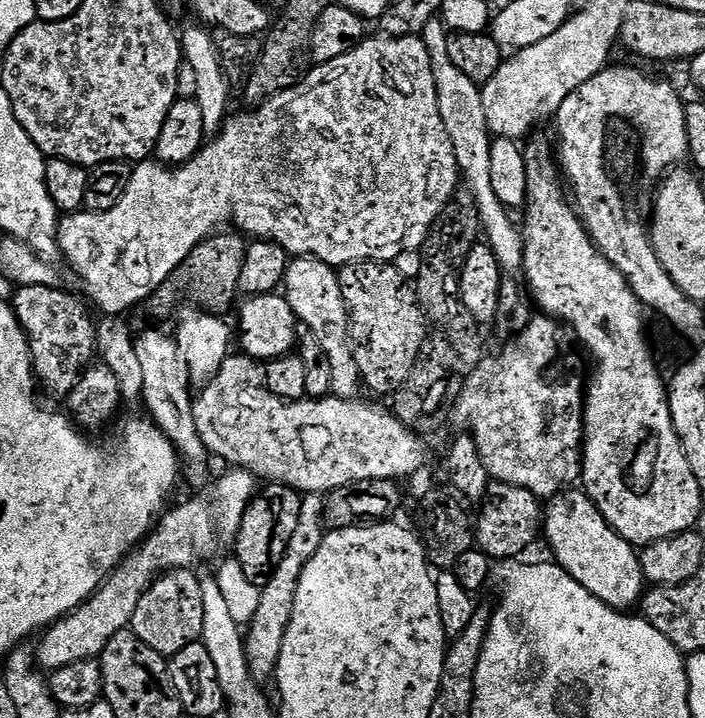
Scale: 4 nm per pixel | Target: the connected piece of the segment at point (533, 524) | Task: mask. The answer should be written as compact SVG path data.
M489 483L488 494L479 508L480 517L477 515L474 520L475 547L492 562L512 562L523 557L520 555L541 535L542 500L530 490L513 484Z

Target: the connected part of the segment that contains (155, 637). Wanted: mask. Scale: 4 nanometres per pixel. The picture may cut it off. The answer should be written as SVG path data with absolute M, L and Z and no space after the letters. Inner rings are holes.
M177 568L174 572L159 576L144 591L138 610L134 610L131 632L146 642L150 650L158 650L158 654L166 658L178 654L178 650L186 650L186 646L197 643L202 637L202 586L200 576L194 573L187 568Z

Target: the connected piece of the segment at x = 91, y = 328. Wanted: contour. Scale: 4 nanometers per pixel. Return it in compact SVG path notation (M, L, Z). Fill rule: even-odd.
M26 284L15 291L16 297L11 297L10 303L28 336L35 379L43 387L45 384L50 391L57 392L60 398L67 397L97 355L97 321L92 321L87 303L84 305L78 297L63 292L60 286Z

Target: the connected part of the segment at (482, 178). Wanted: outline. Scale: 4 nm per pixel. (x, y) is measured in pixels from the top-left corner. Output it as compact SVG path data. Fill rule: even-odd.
M443 19L432 20L424 27L422 39L424 51L432 63L432 73L436 83L438 94L438 114L442 114L442 126L447 143L453 154L456 155L456 167L459 175L466 183L467 191L476 199L476 205L480 211L480 222L486 243L492 249L492 253L498 258L501 269L516 274L524 266L524 241L519 227L512 225L509 209L498 202L494 194L494 186L490 186L490 150L494 139L488 130L486 122L486 106L482 106L482 88L475 84L458 66L450 62L450 50L448 49L448 37L450 33L444 27Z

